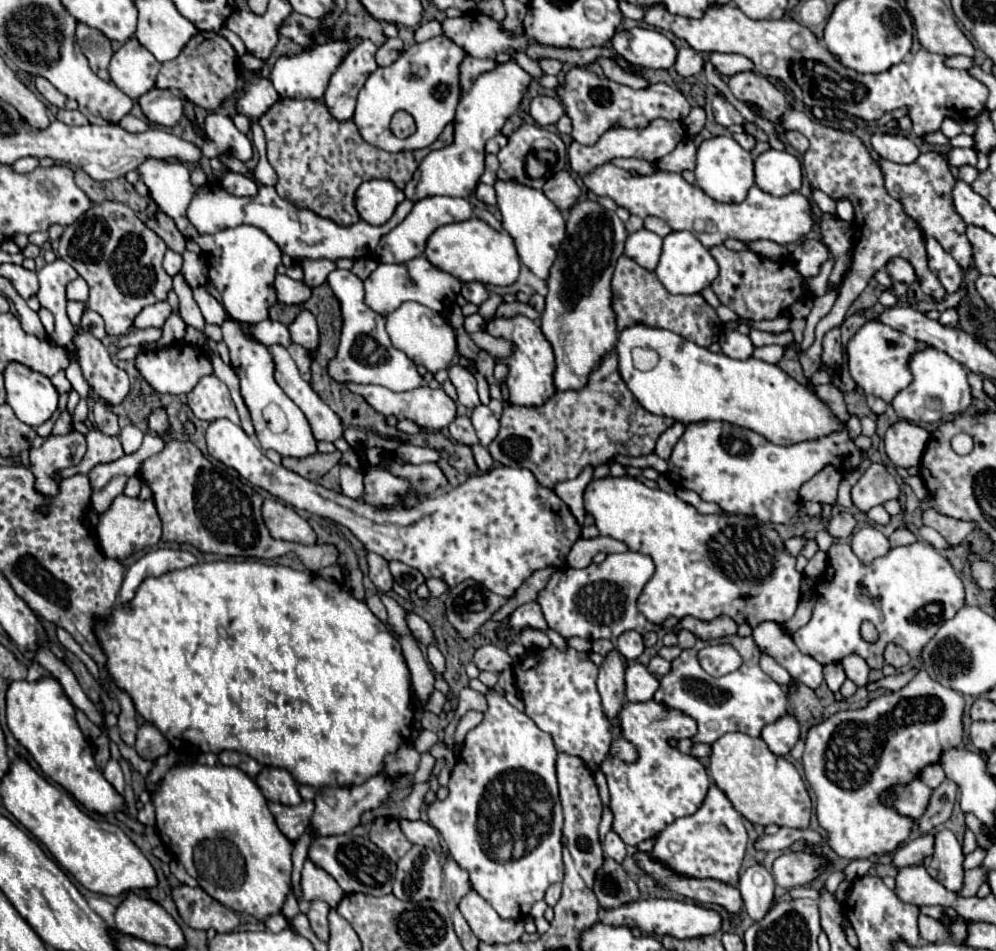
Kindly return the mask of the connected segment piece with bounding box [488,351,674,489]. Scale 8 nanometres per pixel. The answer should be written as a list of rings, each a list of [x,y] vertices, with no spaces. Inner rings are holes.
[[[610,351],[602,357],[600,367],[590,371],[588,383],[580,391],[556,391],[552,395],[552,399],[548,399],[540,407],[508,405],[500,419],[500,433],[490,443],[488,451],[494,457],[494,461],[498,461],[502,465],[530,469],[542,487],[552,489],[556,483],[560,483],[564,479],[576,479],[582,473],[582,469],[588,465],[598,467],[602,463],[612,461],[616,455],[640,457],[640,455],[652,453],[658,437],[672,425],[674,425],[674,419],[652,415],[644,407],[640,407],[640,403],[628,391],[626,383],[622,381],[622,377],[618,373],[616,353]]]

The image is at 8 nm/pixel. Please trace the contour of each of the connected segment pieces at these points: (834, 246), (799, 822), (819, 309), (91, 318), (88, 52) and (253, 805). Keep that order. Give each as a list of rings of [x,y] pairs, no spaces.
[[[824,215],[822,235],[824,235],[826,247],[830,249],[830,253],[834,255],[834,261],[836,261],[836,265],[830,273],[830,279],[828,279],[828,289],[830,289],[842,281],[842,273],[848,263],[848,249],[852,245],[852,231],[850,231],[850,225],[844,223],[842,219],[832,219],[830,215]]]
[[[726,733],[712,743],[710,765],[712,781],[724,791],[734,809],[754,825],[776,823],[780,827],[808,829],[810,795],[796,767],[784,757],[774,755],[762,739],[744,733]]]
[[[842,285],[834,287],[832,291],[826,291],[826,295],[824,295],[824,297],[816,297],[816,299],[814,299],[812,311],[810,311],[810,315],[806,317],[804,341],[798,345],[798,353],[804,353],[804,351],[808,351],[808,349],[810,349],[810,345],[814,343],[814,327],[818,325],[818,321],[820,321],[822,317],[826,317],[826,315],[828,315],[828,311],[832,309],[834,301],[838,299],[838,293],[840,293],[840,289],[842,289]]]
[[[86,307],[84,313],[82,313],[80,327],[84,327],[84,331],[92,331],[92,335],[96,335],[96,339],[104,339],[104,337],[106,337],[102,317],[100,317],[96,311],[88,309],[88,307]]]
[[[78,23],[78,27],[76,27],[76,41],[78,41],[80,49],[84,51],[86,59],[90,61],[92,71],[100,79],[110,81],[110,77],[108,77],[108,61],[110,61],[110,57],[114,53],[110,41],[98,29],[92,29],[92,27],[82,25],[82,23]]]
[[[224,765],[172,767],[150,795],[162,843],[208,895],[260,921],[280,913],[290,889],[292,843],[278,831],[268,801],[244,771]]]

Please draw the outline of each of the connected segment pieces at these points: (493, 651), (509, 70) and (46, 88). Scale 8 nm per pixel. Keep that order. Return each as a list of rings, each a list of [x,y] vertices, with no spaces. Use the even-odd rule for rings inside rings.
[[[484,645],[484,647],[476,649],[472,661],[476,663],[476,667],[480,671],[500,673],[500,671],[512,667],[512,657],[506,651],[502,651],[500,647],[496,647],[496,645]]]
[[[466,55],[460,63],[462,97],[456,109],[456,119],[454,119],[454,143],[440,151],[430,151],[424,157],[412,181],[404,187],[404,195],[414,203],[430,195],[468,197],[476,189],[480,175],[484,171],[486,141],[500,133],[504,121],[520,105],[530,81],[532,77],[524,69],[520,69],[514,61],[498,63],[492,69],[490,65],[486,65],[486,71],[478,73],[478,61]]]
[[[36,77],[36,89],[40,91],[40,95],[48,101],[48,103],[52,103],[52,105],[56,105],[58,109],[76,109],[76,105],[68,99],[68,97],[64,97],[50,81],[46,81],[44,77]]]

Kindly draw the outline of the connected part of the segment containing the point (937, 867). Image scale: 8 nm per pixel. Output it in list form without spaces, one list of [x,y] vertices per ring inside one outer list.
[[[942,829],[934,833],[934,853],[932,857],[924,859],[926,871],[942,883],[948,891],[960,891],[962,889],[962,847],[952,831]]]

